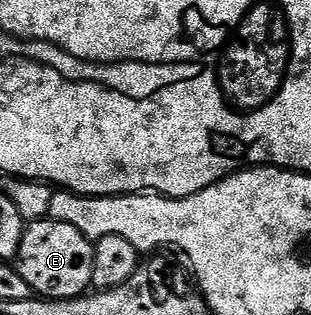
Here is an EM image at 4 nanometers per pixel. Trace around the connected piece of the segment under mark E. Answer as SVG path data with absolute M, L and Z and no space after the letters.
M37 219L24 228L20 242L18 269L37 296L45 299L73 299L92 287L94 277L94 243L74 225L53 219Z

